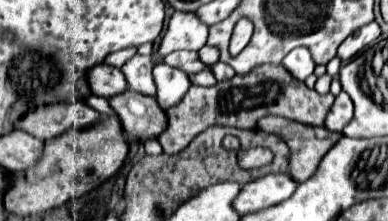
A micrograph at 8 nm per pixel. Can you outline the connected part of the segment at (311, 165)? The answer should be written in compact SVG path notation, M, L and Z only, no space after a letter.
M280 116L262 118L258 128L270 134L278 134L288 142L290 176L296 178L296 182L308 180L318 170L322 156L342 138L342 134L330 132L324 126L308 126Z

